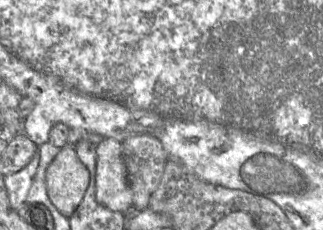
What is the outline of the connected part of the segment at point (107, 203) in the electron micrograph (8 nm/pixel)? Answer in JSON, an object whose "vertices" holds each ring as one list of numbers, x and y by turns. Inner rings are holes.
{"vertices":[[105,138,96,145,96,201,112,211,125,213,133,206,122,143]]}

